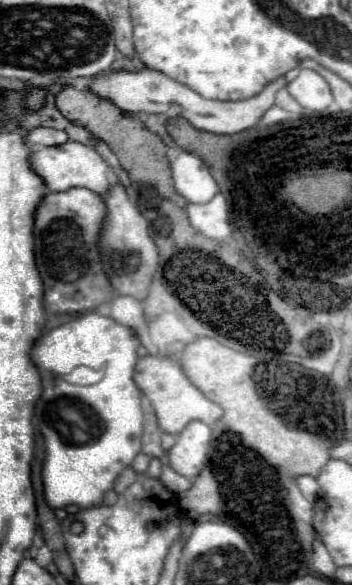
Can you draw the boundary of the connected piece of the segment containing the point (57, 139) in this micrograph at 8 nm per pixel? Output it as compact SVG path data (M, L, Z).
M36 128L28 134L28 142L36 146L60 146L68 140L68 134L54 128Z

